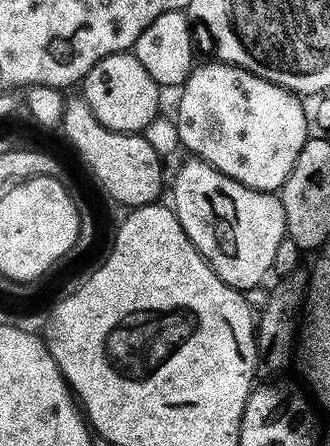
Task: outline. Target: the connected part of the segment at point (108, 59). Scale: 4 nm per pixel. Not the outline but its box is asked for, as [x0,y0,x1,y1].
[80,51,160,133]

